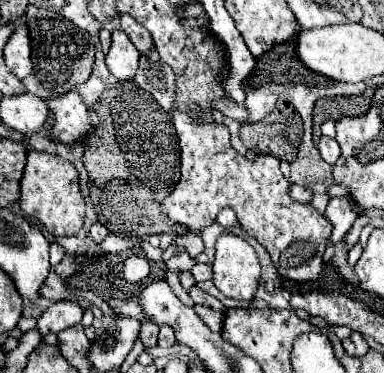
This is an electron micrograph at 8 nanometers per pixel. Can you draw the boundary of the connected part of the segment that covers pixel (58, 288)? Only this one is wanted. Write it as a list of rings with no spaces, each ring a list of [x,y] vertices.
[[[51,271],[51,275],[47,277],[47,283],[43,285],[41,295],[47,297],[47,299],[53,299],[53,301],[79,301],[79,299],[67,289],[67,283],[65,283],[59,275],[55,275],[53,271]]]

